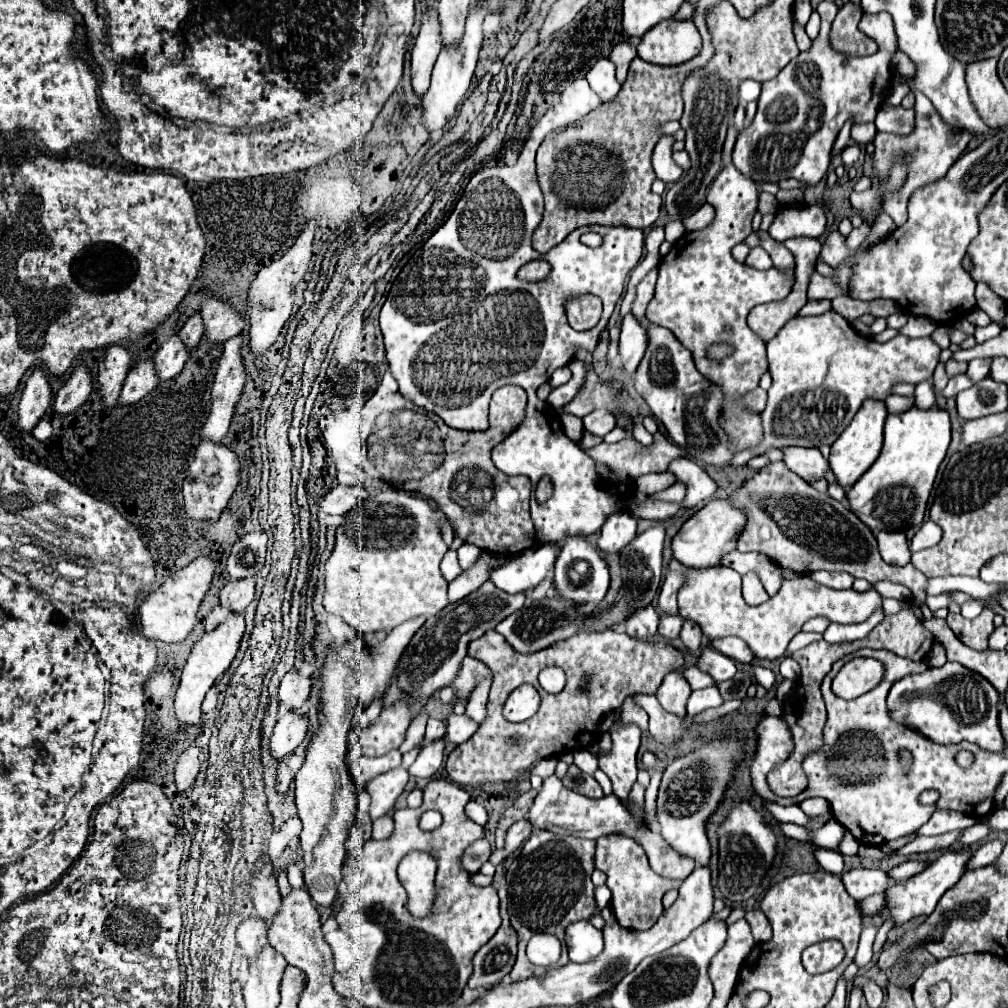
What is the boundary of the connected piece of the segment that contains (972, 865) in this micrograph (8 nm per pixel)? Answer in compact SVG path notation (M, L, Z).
M994 838L994 840L988 840L988 842L982 844L982 846L974 852L974 856L968 860L966 870L976 870L976 868L982 868L982 866L992 864L992 862L1000 856L1002 848L1004 848L1004 844L1002 844L1000 840L996 840L996 838Z

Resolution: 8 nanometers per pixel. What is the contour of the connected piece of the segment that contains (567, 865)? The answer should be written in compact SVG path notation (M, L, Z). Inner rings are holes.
M532 832L530 840L524 842L520 854L512 860L506 882L508 882L508 914L510 924L518 932L518 958L510 972L512 980L524 980L536 976L536 966L526 960L526 944L536 932L554 934L564 942L564 930L568 924L588 920L596 914L594 906L594 884L590 880L594 872L594 842L560 836L550 832ZM572 856L576 860L570 860Z

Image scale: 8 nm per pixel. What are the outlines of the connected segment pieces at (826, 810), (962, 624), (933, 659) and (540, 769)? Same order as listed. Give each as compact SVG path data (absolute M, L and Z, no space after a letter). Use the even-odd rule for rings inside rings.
M806 798L802 804L804 812L808 816L820 816L820 814L830 814L830 804L824 798Z
M986 608L982 610L982 614L974 620L966 620L964 616L950 616L948 622L954 630L954 634L960 638L960 642L964 642L966 646L974 648L974 650L986 650L988 648L988 636L994 630L994 614Z
M934 642L934 646L928 652L926 662L930 666L944 666L944 662L946 662L946 650L944 650L944 646L940 642Z
M548 758L548 760L540 760L533 771L536 771L538 776L546 778L546 776L554 774L554 768L556 768L556 758Z

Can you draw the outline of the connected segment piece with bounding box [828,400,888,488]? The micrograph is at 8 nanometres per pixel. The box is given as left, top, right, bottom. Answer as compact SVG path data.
M866 400L862 404L862 408L856 412L856 416L852 418L850 426L840 434L840 438L832 444L830 448L830 458L828 458L828 464L830 464L830 470L834 472L836 476L836 482L842 486L842 488L850 488L872 464L874 460L878 458L880 450L882 450L882 428L884 428L884 422L886 422L886 406L884 402L878 402L878 400Z

